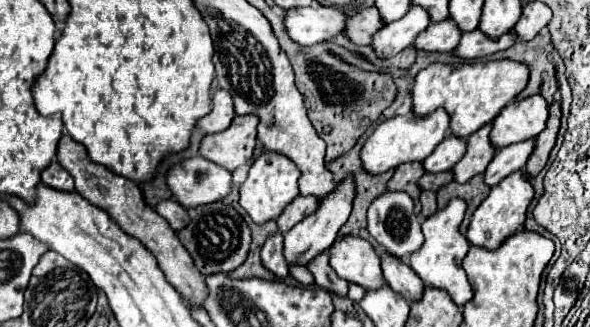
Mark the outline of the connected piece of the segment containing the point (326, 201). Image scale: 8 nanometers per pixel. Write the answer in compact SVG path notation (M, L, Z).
M346 176L340 184L336 184L336 188L324 196L318 202L318 210L310 216L306 216L304 220L300 220L300 224L296 224L294 228L290 228L284 234L284 256L288 260L288 264L308 264L308 260L312 260L316 254L328 250L332 246L332 242L338 236L340 226L348 220L350 210L352 210L352 202L356 198L356 180L354 176Z

